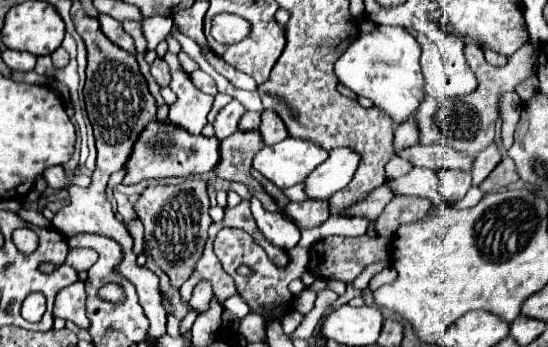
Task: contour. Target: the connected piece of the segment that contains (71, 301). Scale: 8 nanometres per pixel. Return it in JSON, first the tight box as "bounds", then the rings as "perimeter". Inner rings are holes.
{"bounds":[54,281,88,329],"perimeter":[[[76,281],[68,287],[64,287],[54,301],[54,317],[68,319],[76,323],[82,329],[88,329],[88,317],[86,317],[86,291],[84,281]]]}

